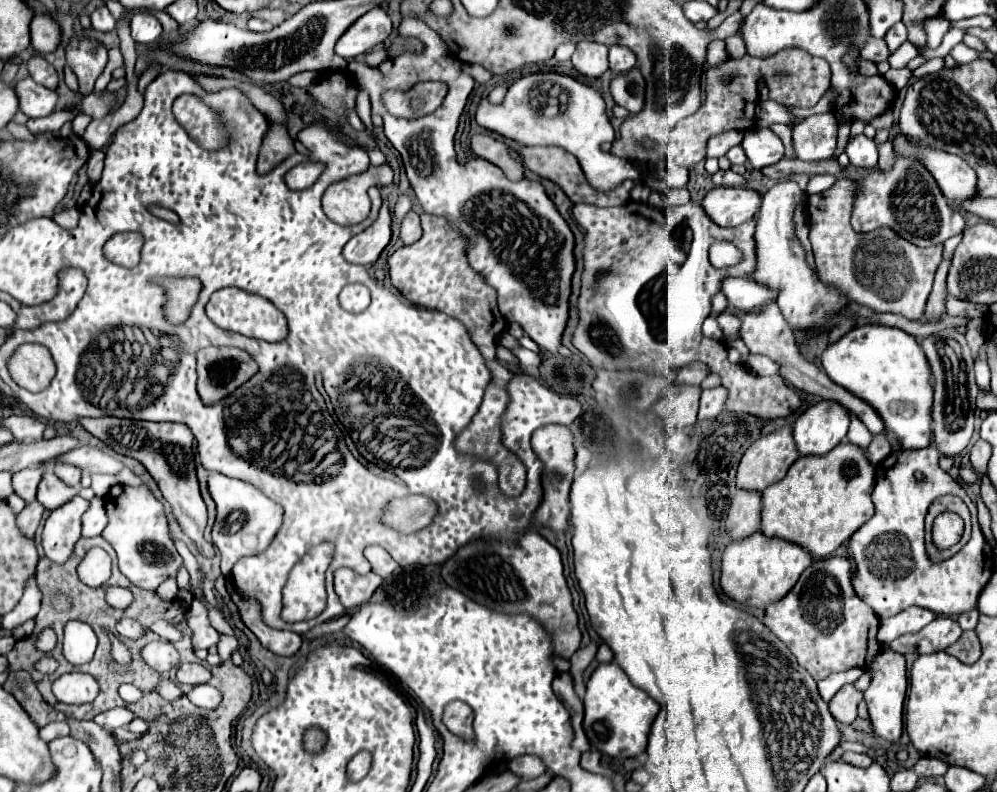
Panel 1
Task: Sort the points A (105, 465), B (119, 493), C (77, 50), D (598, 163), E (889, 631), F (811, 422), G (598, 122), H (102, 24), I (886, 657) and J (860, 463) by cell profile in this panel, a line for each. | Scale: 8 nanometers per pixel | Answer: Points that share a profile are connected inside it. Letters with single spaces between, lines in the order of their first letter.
A
B
C
D G
E
F
H
I
J

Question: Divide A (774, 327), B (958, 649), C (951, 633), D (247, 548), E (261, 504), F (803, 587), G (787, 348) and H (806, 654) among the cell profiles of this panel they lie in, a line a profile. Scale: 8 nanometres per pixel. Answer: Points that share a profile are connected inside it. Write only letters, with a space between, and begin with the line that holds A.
A G
B
C
D E
F H

